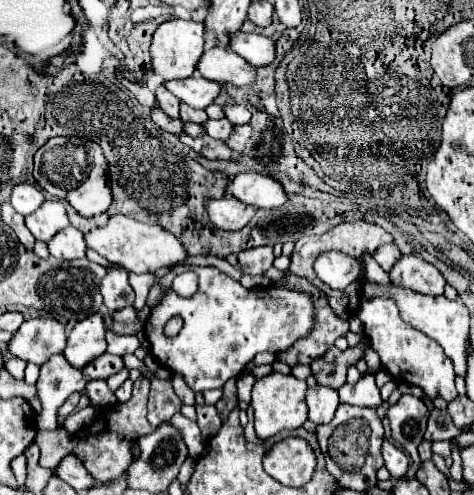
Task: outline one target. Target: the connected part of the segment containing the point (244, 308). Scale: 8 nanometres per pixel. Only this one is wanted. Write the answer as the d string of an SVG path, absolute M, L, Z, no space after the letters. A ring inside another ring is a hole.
M191 267L199 275L199 289L193 297L179 297L177 293L171 291L171 281L175 279L175 269L165 273L159 279L161 289L165 289L165 297L161 299L159 305L151 309L151 315L145 323L145 335L151 343L151 351L157 357L157 361L169 369L173 375L181 375L185 383L197 393L197 391L207 391L207 389L217 389L223 387L227 379L239 377L243 367L263 351L269 353L279 353L291 347L297 339L305 337L309 329L313 327L313 303L309 293L301 291L289 291L281 287L265 287L265 289L245 289L239 281L231 279L229 275L221 273L217 267ZM171 317L183 317L183 327L177 337L165 337L163 327L167 319Z

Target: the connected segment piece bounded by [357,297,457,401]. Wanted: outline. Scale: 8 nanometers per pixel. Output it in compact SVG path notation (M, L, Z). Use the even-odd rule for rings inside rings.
M377 297L371 301L363 301L357 313L357 319L363 323L365 335L369 337L377 355L381 357L383 367L393 375L395 381L417 385L431 399L441 395L445 401L451 401L457 397L453 365L449 363L449 359L445 359L445 353L441 351L441 347L437 347L437 343L433 343L433 339L413 329L399 317L399 311L393 299Z

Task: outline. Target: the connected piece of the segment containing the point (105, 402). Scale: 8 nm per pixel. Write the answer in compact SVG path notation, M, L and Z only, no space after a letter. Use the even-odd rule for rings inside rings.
M95 379L95 381L87 381L87 395L91 399L91 405L97 411L103 411L105 407L113 407L113 403L117 403L115 393L107 387L105 379Z

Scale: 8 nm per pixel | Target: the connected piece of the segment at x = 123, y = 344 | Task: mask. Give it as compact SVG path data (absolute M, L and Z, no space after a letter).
M107 331L107 351L113 355L125 355L135 353L139 349L139 339L135 335L115 335L113 331Z

